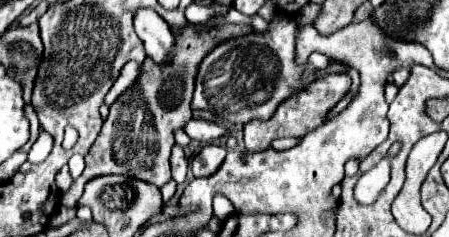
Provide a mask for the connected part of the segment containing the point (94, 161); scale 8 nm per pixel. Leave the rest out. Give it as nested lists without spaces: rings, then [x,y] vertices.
[[[189,24],[183,30],[179,28],[175,36],[173,56],[157,64],[153,58],[145,58],[141,66],[139,78],[121,94],[109,108],[109,116],[103,122],[101,134],[97,136],[95,144],[91,146],[89,154],[85,156],[85,170],[73,182],[71,190],[61,196],[61,204],[75,208],[75,202],[83,194],[83,186],[97,176],[103,174],[123,174],[131,178],[139,178],[161,188],[171,180],[169,156],[175,144],[175,130],[185,128],[185,124],[193,118],[191,100],[195,90],[195,78],[199,72],[201,60],[209,54],[209,50],[217,48],[221,42],[231,38],[247,36],[255,32],[251,24],[213,24],[203,28],[201,24]]]

